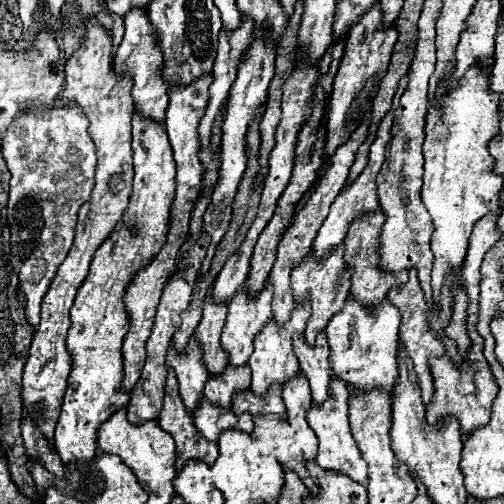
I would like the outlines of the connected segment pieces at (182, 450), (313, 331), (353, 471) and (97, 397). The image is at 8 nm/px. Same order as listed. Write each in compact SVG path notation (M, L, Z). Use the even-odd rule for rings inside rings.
M168 368L168 380L166 380L166 396L164 396L164 408L158 420L160 428L166 430L174 442L176 442L176 470L180 472L188 460L202 460L208 466L216 462L218 456L218 444L208 442L196 432L192 416L186 412L180 394L178 394L178 382L172 368Z
M336 248L336 252L332 252L328 258L324 260L314 260L314 256L306 256L304 262L292 270L292 294L294 294L294 302L296 304L304 304L304 294L308 294L308 302L312 306L312 316L308 320L308 326L306 326L306 332L304 332L304 338L308 344L314 344L318 332L322 332L328 322L332 320L332 316L336 312L342 310L344 302L346 302L346 296L348 296L348 272L344 270L346 264L344 264L344 258L342 258L342 252L344 248Z
M332 380L332 384L330 384L330 398L322 406L314 404L306 418L308 418L310 428L316 432L318 440L320 440L316 462L324 470L340 472L340 474L352 478L358 484L366 484L368 482L368 464L364 464L364 458L360 456L360 450L356 448L356 442L352 438L350 424L348 424L348 408L350 408L348 404L350 404L350 390L348 390L348 386L344 382L340 382L340 380Z
M132 118L132 150L134 150L134 190L128 208L110 236L92 256L90 272L82 282L72 310L72 326L68 330L68 352L72 354L72 370L62 402L62 414L56 424L54 448L64 464L84 466L98 456L98 428L120 408L126 408L130 394L120 390L122 376L122 338L128 332L128 316L124 312L122 294L132 274L144 268L164 244L168 232L168 208L176 188L176 166L172 148L164 132L164 124Z

